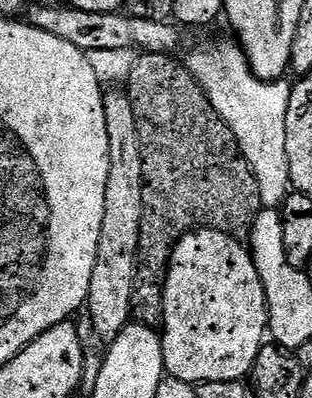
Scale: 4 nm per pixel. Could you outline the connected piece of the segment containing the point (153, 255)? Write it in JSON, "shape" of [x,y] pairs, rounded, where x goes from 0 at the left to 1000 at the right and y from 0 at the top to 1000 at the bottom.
{"shape":[[[455,133],[442,143],[436,163],[413,186],[401,209],[401,229],[426,256],[426,286],[439,294],[439,339],[452,347],[452,407],[458,410],[458,535],[452,538],[452,608],[446,611],[446,676],[433,691],[426,719],[426,759],[420,761],[423,796],[442,812],[471,814],[490,827],[506,827],[522,809],[522,711],[535,706],[535,666],[548,658],[548,641],[567,618],[567,608],[596,583],[619,583],[628,573],[692,573],[756,598],[779,598],[801,585],[833,530],[846,525],[837,508],[837,477],[827,472],[824,447],[814,442],[798,407],[769,377],[760,347],[734,317],[712,302],[708,289],[673,261],[657,226],[622,201],[622,188],[606,181],[587,156],[548,136]]]}

